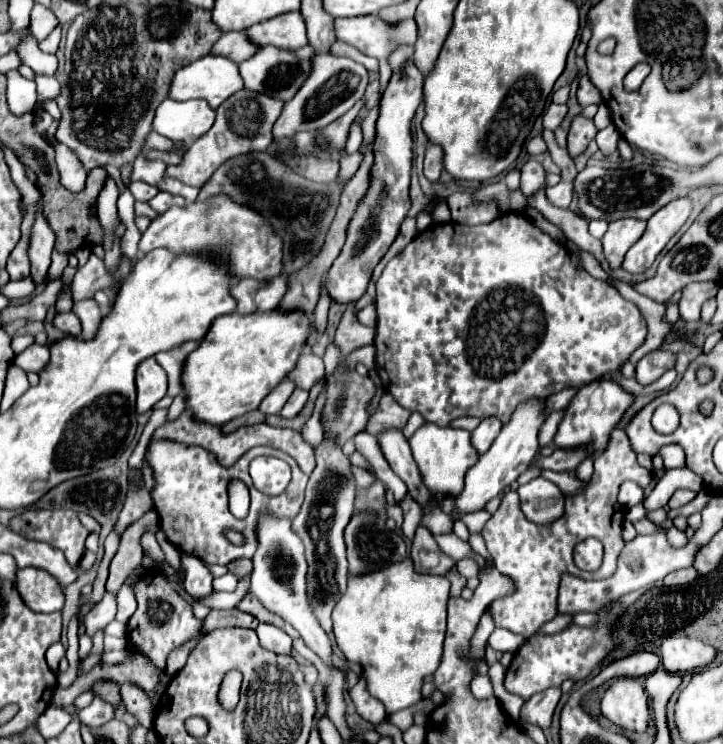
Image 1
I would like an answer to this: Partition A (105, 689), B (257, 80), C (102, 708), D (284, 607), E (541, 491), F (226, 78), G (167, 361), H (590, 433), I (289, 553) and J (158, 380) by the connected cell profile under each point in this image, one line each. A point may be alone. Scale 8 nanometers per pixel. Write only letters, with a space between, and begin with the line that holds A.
A
B
C
D I
E
F
G
H
J

